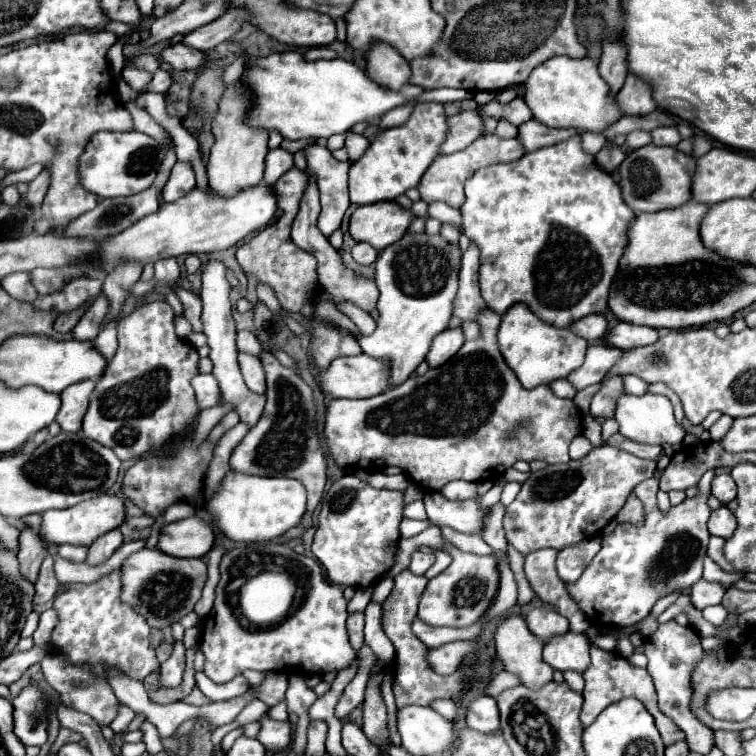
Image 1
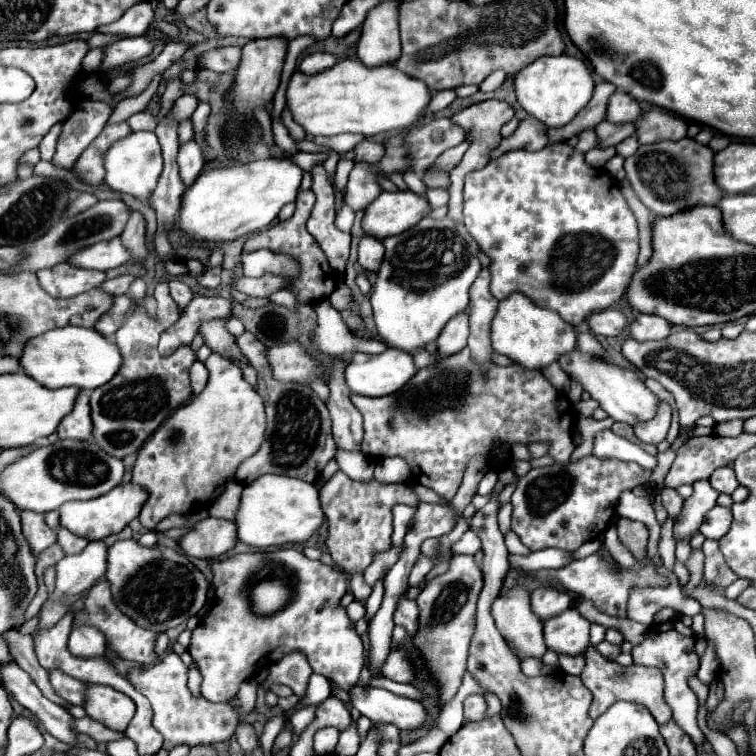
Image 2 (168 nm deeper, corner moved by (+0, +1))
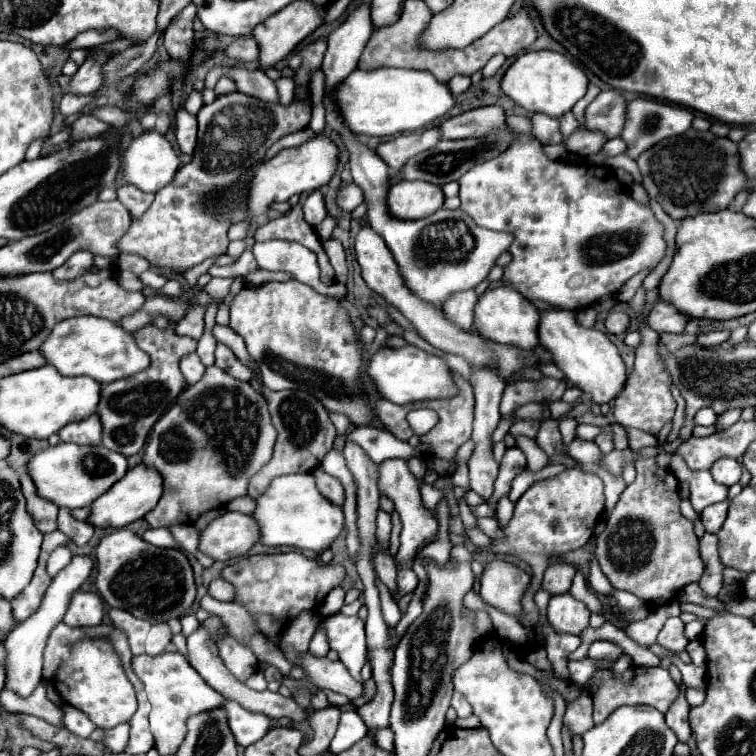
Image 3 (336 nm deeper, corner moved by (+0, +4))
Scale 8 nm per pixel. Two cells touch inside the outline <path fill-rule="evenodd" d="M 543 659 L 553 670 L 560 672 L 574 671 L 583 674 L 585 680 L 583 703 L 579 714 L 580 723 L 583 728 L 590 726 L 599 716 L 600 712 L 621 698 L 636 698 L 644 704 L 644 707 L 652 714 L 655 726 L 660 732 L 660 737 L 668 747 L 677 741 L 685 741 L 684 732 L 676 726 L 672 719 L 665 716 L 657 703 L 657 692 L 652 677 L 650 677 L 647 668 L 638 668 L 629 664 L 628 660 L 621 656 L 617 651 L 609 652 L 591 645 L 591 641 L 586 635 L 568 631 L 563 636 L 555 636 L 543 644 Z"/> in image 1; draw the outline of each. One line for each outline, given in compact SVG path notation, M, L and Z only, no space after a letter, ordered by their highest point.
M568 631L543 644L543 659L553 670L583 674L591 663L590 647L591 641L586 635Z
M591 645L589 648L589 654L591 663L588 669L583 672L585 688L584 693L581 694L583 696L583 703L579 714L580 723L582 723L583 728L590 726L599 716L600 712L607 708L607 706L610 706L610 704L618 702L621 698L631 697L640 700L648 712L652 714L655 726L658 732L660 732L660 737L662 737L665 747L675 744L677 741L685 741L684 732L681 732L676 723L668 718L668 716L665 716L658 707L657 692L647 668L633 666L619 652L609 652L594 645Z

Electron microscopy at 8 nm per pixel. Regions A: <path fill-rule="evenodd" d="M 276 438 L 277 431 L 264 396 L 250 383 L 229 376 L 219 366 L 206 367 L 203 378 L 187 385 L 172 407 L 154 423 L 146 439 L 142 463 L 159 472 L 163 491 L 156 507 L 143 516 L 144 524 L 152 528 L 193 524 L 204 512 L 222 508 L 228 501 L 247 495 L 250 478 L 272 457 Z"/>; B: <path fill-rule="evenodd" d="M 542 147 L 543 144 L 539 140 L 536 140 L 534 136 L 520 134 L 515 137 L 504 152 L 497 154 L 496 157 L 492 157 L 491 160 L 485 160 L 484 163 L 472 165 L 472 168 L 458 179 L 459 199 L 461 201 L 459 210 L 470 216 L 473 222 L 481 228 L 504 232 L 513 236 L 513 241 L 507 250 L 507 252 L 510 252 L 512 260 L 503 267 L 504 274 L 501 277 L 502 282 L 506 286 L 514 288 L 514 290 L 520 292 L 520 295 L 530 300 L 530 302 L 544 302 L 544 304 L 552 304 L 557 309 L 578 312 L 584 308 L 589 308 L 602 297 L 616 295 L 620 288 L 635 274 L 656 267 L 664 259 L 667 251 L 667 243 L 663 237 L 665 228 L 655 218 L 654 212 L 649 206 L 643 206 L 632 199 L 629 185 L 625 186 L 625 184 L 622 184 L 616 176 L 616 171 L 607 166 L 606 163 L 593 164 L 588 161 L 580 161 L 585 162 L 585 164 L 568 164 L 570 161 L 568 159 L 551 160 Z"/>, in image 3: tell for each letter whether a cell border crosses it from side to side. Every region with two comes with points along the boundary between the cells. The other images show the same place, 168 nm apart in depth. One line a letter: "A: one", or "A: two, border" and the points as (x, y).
A: one
B: one

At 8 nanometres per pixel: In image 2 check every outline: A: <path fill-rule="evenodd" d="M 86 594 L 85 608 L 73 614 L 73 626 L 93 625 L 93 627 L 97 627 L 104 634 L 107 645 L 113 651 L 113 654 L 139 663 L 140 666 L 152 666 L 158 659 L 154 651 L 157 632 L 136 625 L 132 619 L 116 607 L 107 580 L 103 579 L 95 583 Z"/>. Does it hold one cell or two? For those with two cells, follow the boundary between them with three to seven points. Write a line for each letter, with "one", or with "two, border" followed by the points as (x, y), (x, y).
A: one

